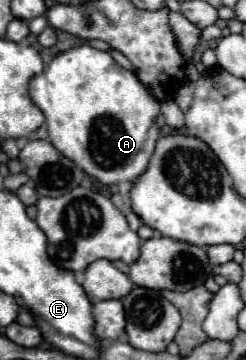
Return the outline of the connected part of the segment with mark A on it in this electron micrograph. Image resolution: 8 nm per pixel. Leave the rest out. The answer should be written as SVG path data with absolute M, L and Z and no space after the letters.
M84 43L58 53L46 65L46 69L30 81L30 99L46 117L50 143L100 183L112 185L120 181L134 181L144 173L161 135L156 122L160 101L146 89L146 85L140 83L132 71L122 69L108 51L100 51Z

